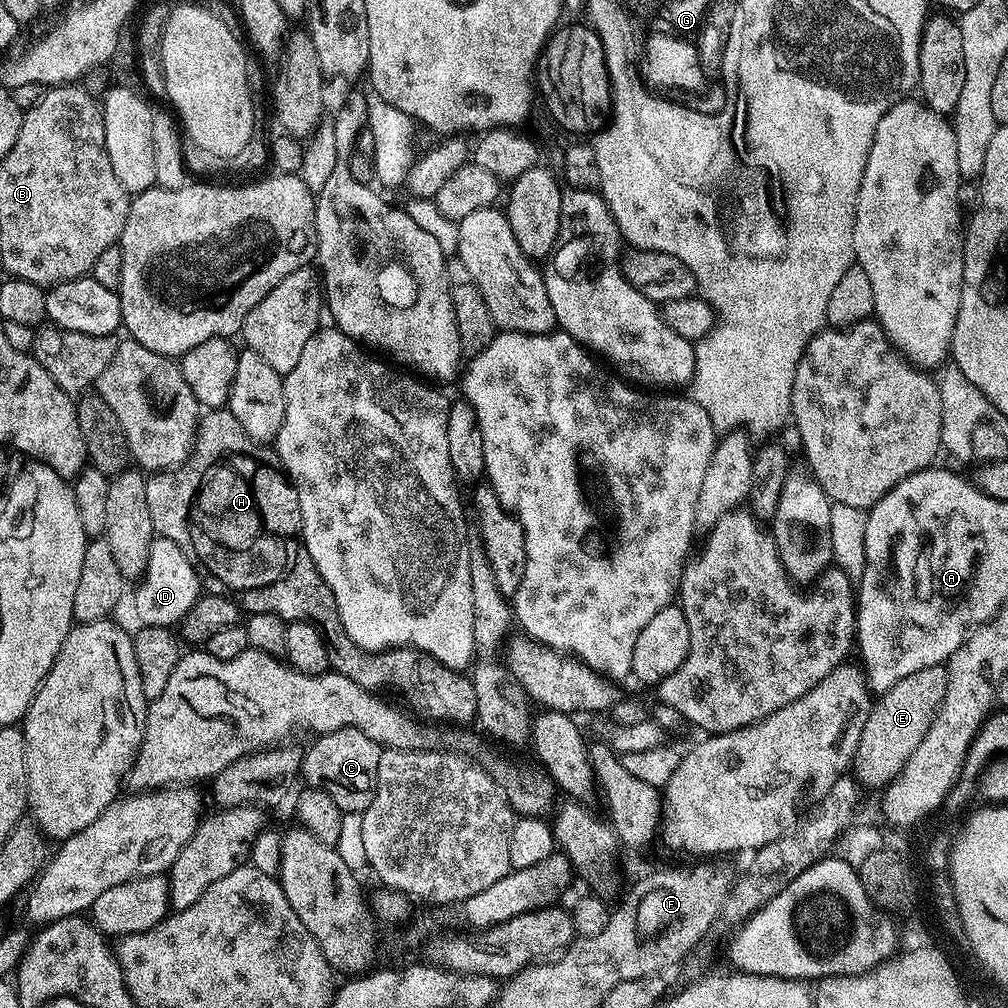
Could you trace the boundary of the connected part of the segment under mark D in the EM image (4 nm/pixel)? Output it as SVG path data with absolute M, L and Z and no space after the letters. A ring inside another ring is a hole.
M163 538L153 539L148 571L136 592L136 612L141 620L139 623L154 628L179 625L202 595L199 575L201 576L201 573L197 565L178 545Z

